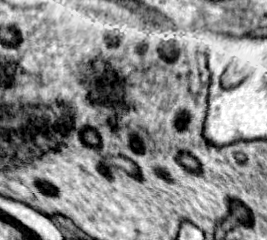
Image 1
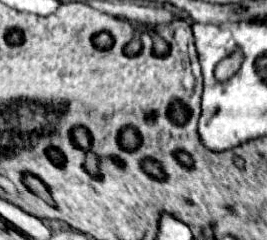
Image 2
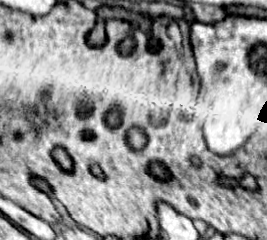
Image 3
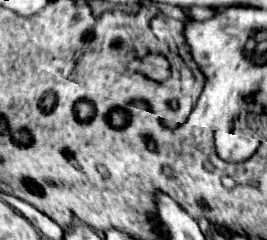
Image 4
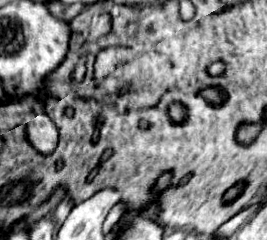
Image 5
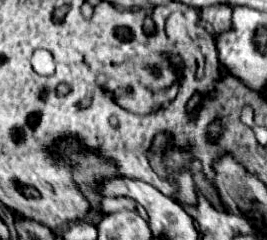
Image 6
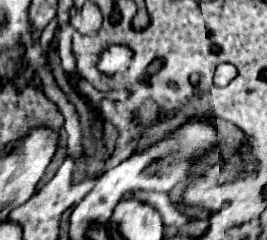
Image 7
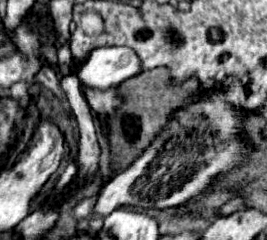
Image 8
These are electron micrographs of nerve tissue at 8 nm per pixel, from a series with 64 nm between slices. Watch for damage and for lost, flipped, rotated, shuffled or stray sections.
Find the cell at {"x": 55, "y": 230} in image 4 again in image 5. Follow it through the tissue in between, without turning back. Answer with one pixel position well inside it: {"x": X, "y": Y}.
{"x": 225, "y": 230}

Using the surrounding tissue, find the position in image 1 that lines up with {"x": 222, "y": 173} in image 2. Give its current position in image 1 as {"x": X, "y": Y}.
{"x": 226, "y": 173}

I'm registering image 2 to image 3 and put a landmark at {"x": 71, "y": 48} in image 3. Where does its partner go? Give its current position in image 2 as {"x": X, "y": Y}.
{"x": 78, "y": 48}

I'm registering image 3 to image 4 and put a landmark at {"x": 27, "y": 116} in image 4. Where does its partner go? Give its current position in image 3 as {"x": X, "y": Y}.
{"x": 24, "y": 111}

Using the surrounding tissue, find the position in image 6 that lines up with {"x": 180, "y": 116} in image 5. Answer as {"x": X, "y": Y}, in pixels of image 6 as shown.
{"x": 76, "y": 112}

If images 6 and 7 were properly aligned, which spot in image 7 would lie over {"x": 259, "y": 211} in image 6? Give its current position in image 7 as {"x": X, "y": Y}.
{"x": 2, "y": 195}

